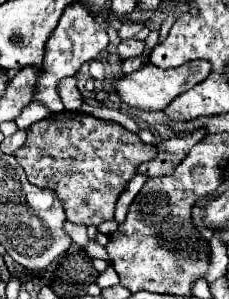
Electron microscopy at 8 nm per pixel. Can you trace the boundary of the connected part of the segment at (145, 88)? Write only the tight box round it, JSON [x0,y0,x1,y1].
[112,60,212,112]

